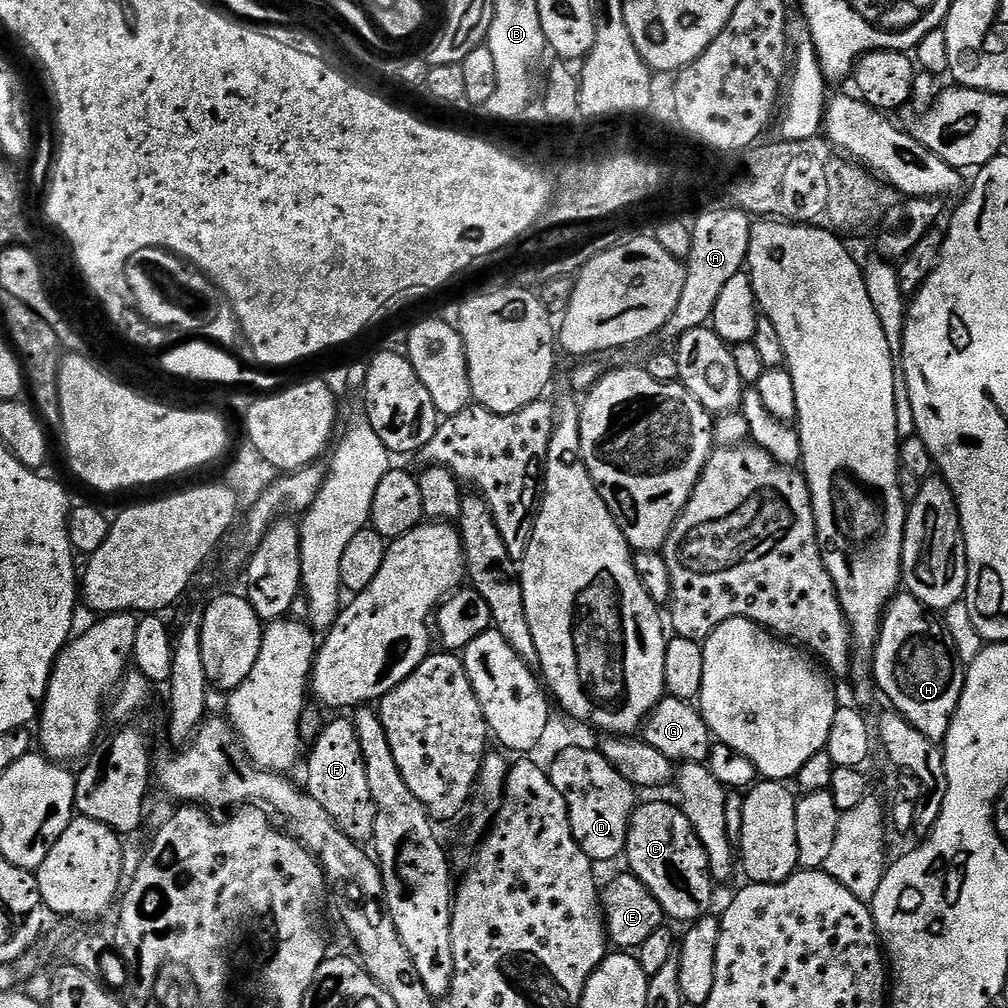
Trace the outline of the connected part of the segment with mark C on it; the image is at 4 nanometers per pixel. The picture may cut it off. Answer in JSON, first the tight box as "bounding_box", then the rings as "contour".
{"bounding_box":[626,800,713,922],"contour":[[[656,800],[653,804],[643,804],[633,811],[628,824],[626,861],[632,867],[629,868],[631,875],[639,878],[650,894],[654,894],[669,921],[695,922],[709,915],[713,911],[712,872],[686,814],[675,803],[663,804]]]}

